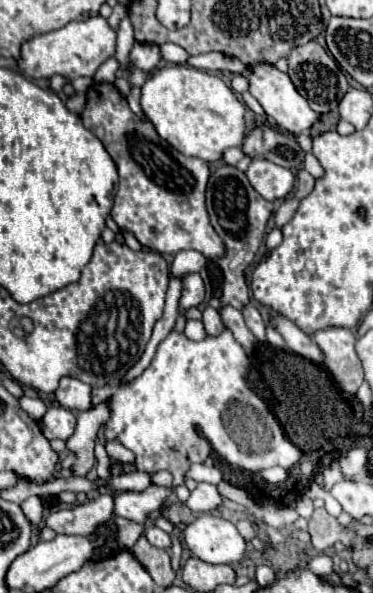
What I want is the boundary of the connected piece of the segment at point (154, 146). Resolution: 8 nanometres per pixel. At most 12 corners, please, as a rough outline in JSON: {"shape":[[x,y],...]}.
{"shape":[[110,83],[80,113],[120,175],[112,219],[160,255],[226,255],[208,165]]}

